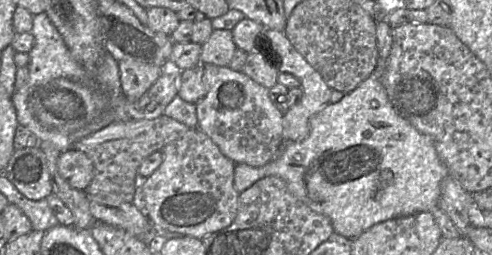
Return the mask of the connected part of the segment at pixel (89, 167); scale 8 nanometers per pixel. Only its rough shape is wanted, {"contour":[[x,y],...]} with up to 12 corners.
{"contour":[[82,151],[61,152],[60,176],[84,191],[94,176],[92,160]]}

